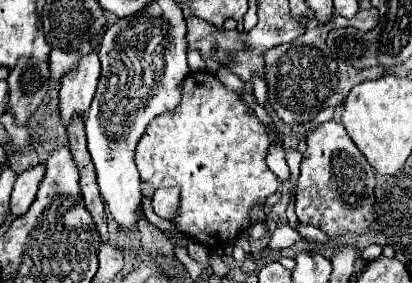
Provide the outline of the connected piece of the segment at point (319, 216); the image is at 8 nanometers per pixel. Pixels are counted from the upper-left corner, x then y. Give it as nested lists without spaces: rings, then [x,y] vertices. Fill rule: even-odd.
[[[336,120],[318,124],[306,138],[306,152],[296,186],[296,216],[302,224],[318,226],[330,238],[362,234],[370,228],[374,208],[374,168]]]

